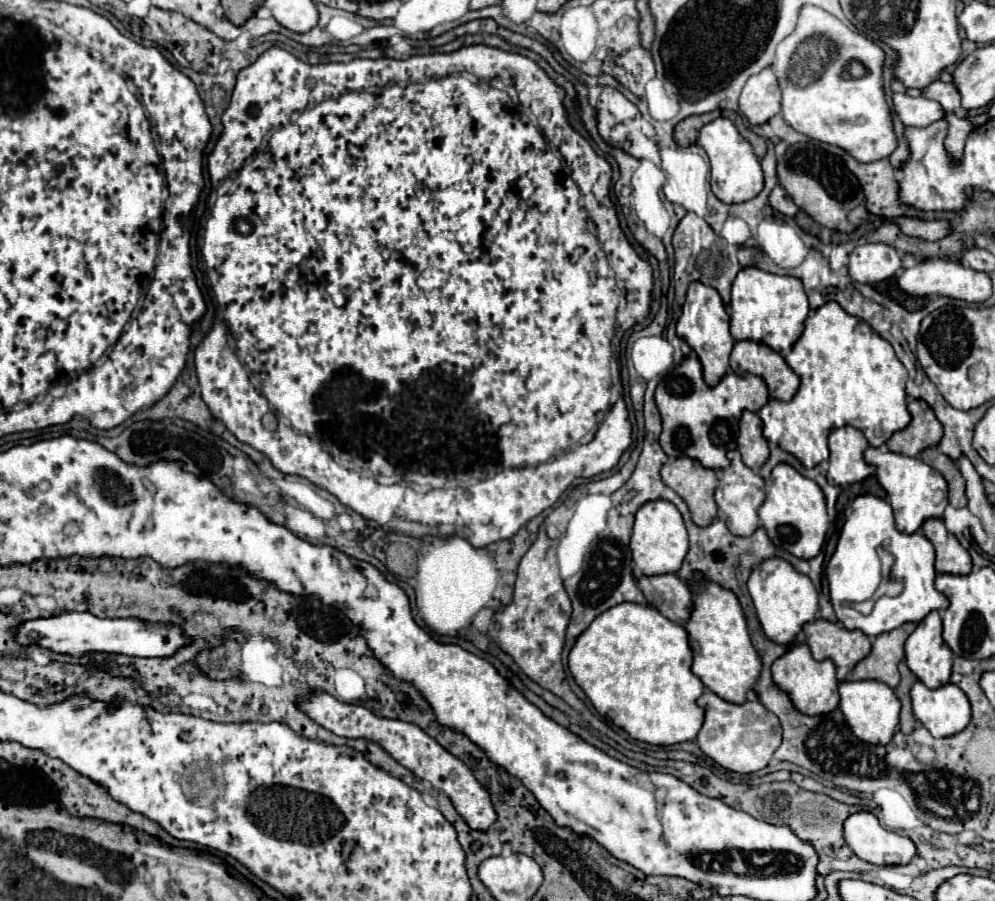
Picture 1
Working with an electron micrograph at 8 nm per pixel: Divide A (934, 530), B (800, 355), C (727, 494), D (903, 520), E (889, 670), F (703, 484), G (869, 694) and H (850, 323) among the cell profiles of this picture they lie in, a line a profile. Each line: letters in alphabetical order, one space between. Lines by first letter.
A
B H
C
D
E
F
G

